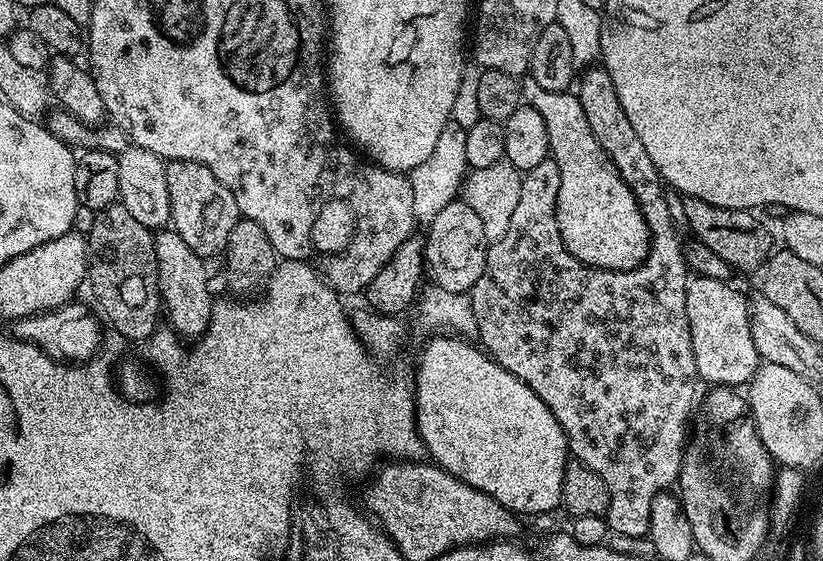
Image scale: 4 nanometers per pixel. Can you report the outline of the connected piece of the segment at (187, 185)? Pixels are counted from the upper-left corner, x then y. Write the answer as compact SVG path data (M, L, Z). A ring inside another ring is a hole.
M169 160L165 163L166 190L170 190L170 224L183 241L203 258L223 253L226 242L230 238L230 230L242 219L238 210L238 202L234 202L234 194L206 170L198 162L185 160Z

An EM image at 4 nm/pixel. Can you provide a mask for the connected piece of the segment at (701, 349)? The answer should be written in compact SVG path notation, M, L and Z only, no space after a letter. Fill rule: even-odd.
M693 275L686 286L686 318L690 322L690 342L694 346L694 362L696 363L696 374L701 381L704 380L708 386L744 386L752 379L755 372L760 369L761 359L758 354L758 346L754 346L754 334L752 333L752 314L750 311L749 297L744 297L736 288L731 288L728 280L718 278L706 278L705 276Z

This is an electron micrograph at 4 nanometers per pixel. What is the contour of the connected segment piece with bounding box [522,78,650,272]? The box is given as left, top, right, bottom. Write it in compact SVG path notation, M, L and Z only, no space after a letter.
M531 78L522 84L522 100L546 122L546 138L550 159L558 166L558 234L574 258L591 268L625 272L637 268L648 257L650 229L645 209L624 180L624 172L616 169L606 149L600 145L594 129L588 125L590 114L582 110L575 91L545 90Z

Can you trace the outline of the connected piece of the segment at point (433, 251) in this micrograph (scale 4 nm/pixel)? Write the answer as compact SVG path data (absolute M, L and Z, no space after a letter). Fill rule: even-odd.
M454 199L450 206L446 206L428 223L426 232L428 236L423 237L424 262L430 280L432 276L431 283L442 290L471 293L478 278L482 278L490 243L482 230L478 214L474 214L474 210L470 210L463 199Z

